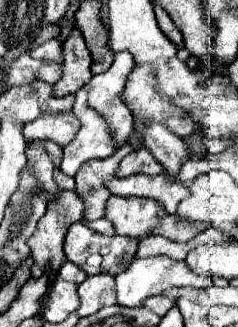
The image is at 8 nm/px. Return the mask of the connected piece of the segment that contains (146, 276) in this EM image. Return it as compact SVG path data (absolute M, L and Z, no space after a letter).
M149 256L149 258L135 258L129 268L115 276L115 298L119 306L127 308L139 308L143 306L143 300L155 294L163 294L169 288L207 288L211 280L207 276L197 276L191 270L187 270L185 262L171 260L169 256Z

